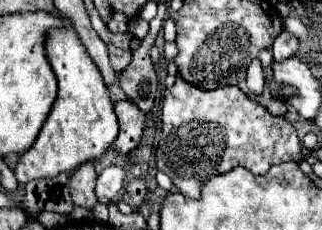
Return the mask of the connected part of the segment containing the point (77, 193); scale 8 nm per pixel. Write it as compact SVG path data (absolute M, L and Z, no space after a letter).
M83 163L79 165L69 179L69 191L73 197L75 205L83 205L83 207L95 207L97 197L95 197L95 181L97 181L97 173L95 173L95 165Z

